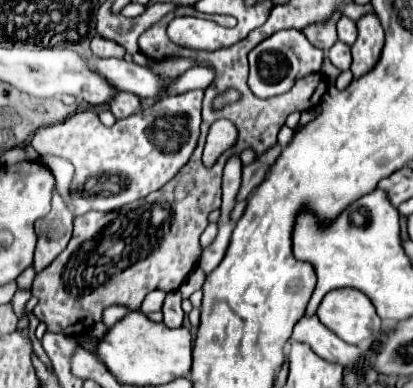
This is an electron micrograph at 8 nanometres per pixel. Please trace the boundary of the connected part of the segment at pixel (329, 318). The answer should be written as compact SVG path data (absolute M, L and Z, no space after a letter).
M358 289L330 291L318 307L318 319L342 341L358 347L364 347L382 329L374 305Z

